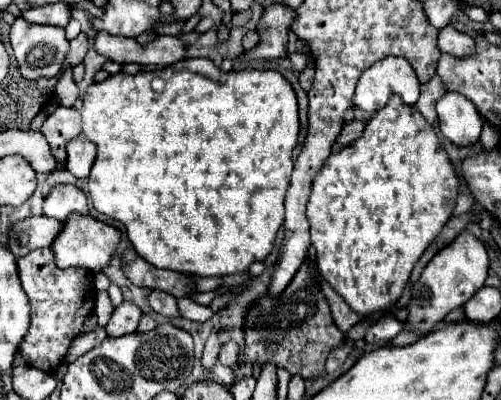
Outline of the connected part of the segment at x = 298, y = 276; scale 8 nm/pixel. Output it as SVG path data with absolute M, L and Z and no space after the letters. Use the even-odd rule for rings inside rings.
M302 264L284 292L280 292L278 296L270 296L266 292L248 306L244 318L244 358L234 368L234 382L252 376L254 366L264 368L264 364L284 368L290 372L290 376L314 380L324 372L328 354L336 346L340 346L342 340L344 334L334 324L326 298L322 296L316 282L310 278L308 264Z

